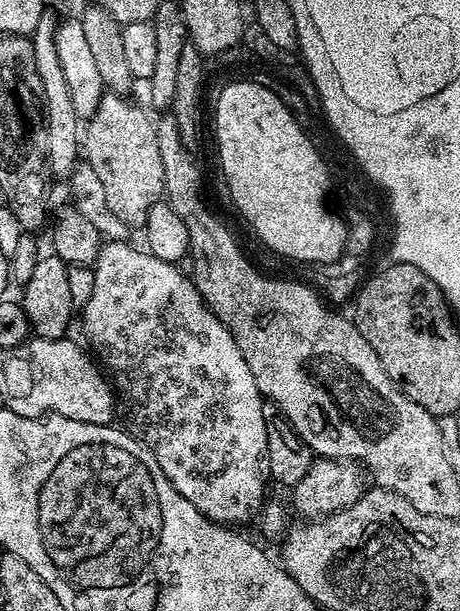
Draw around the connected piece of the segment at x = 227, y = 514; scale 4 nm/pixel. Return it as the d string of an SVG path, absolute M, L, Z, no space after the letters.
M121 241L104 243L94 262L93 294L89 294L89 302L81 310L83 332L87 335L88 342L91 343L90 351L94 353L98 363L106 369L113 381L113 392L117 397L117 416L120 421L123 419L122 427L136 440L142 442L153 454L153 458L157 458L157 466L161 466L165 478L169 478L169 482L177 490L177 494L181 494L181 498L189 498L189 502L193 502L193 506L197 506L197 510L201 510L201 514L205 514L214 524L243 526L239 524L245 523L251 515L252 519L262 509L265 503L263 495L267 492L267 484L269 485L271 475L267 457L269 416L268 413L263 413L265 397L260 394L253 373L249 370L249 362L245 362L233 334L229 334L227 327L211 313L209 306L195 288L192 277L190 275L182 276L176 265L161 262L161 258L152 256L142 247L139 249L130 248L130 246L130 243Z

